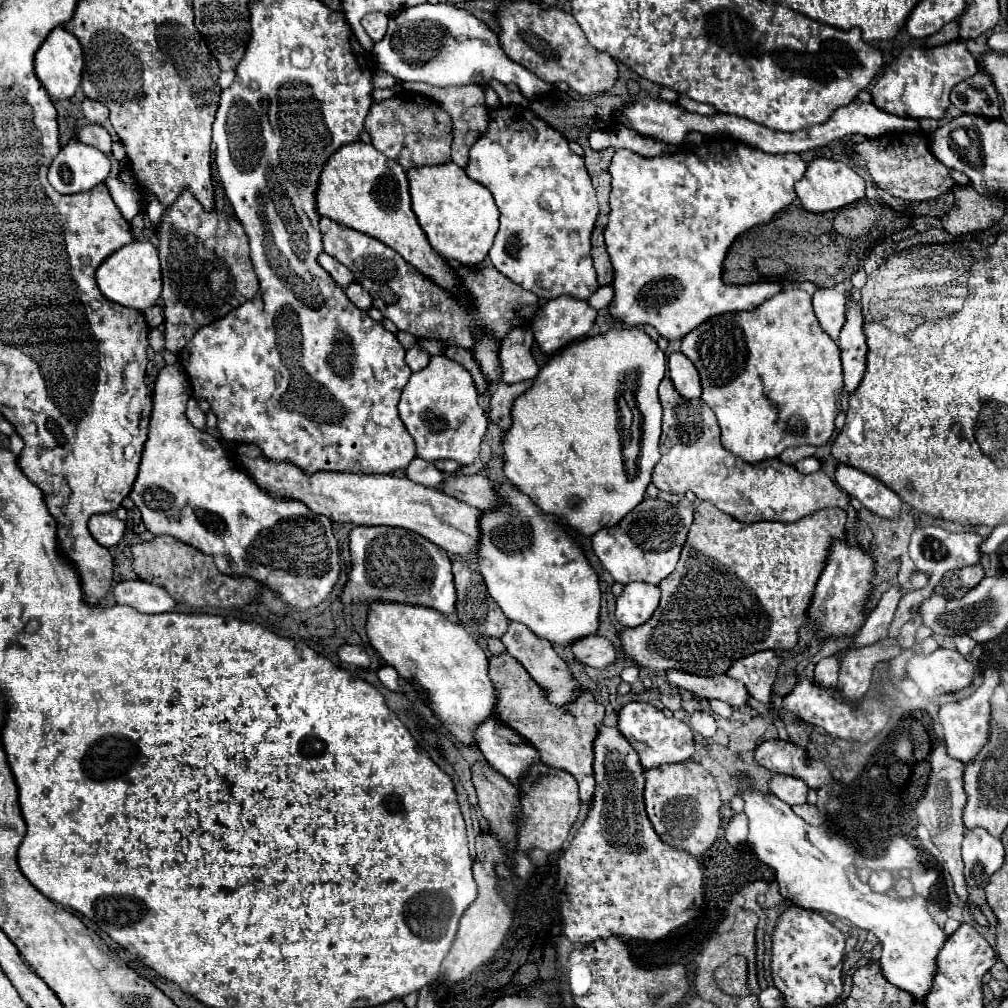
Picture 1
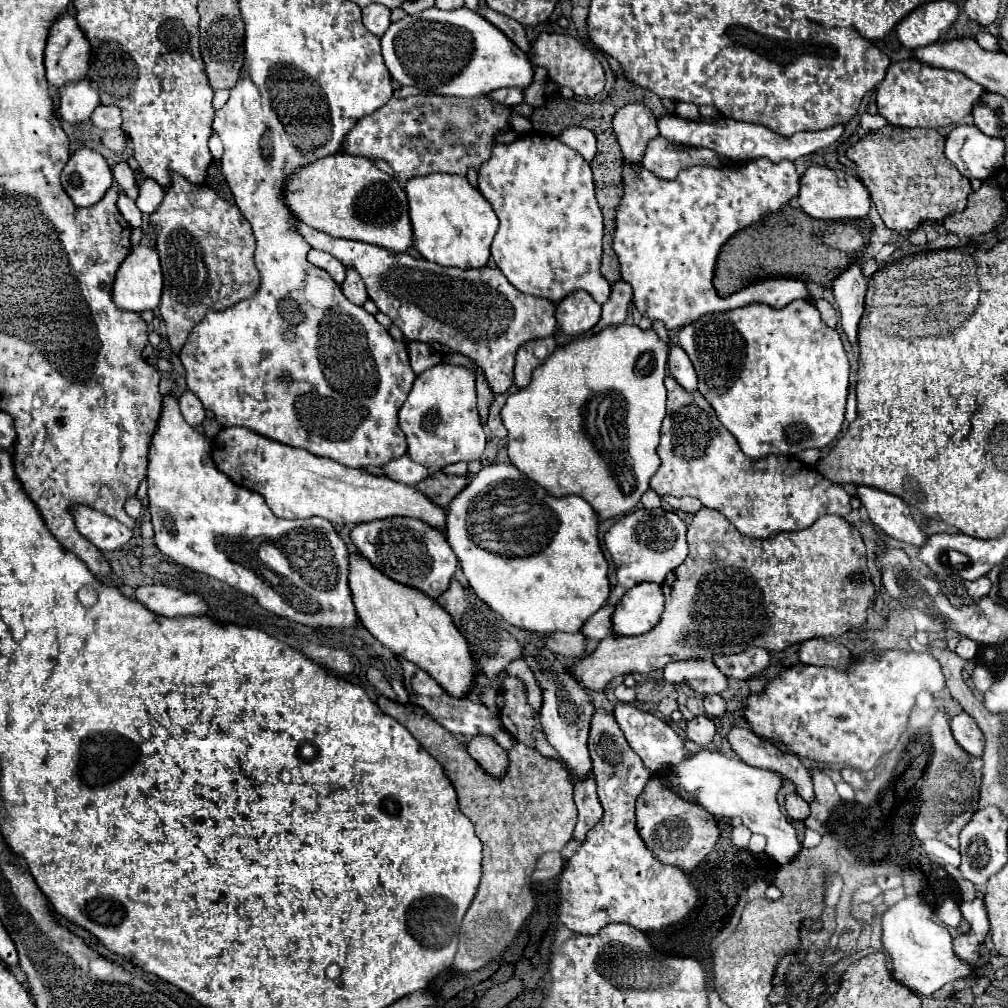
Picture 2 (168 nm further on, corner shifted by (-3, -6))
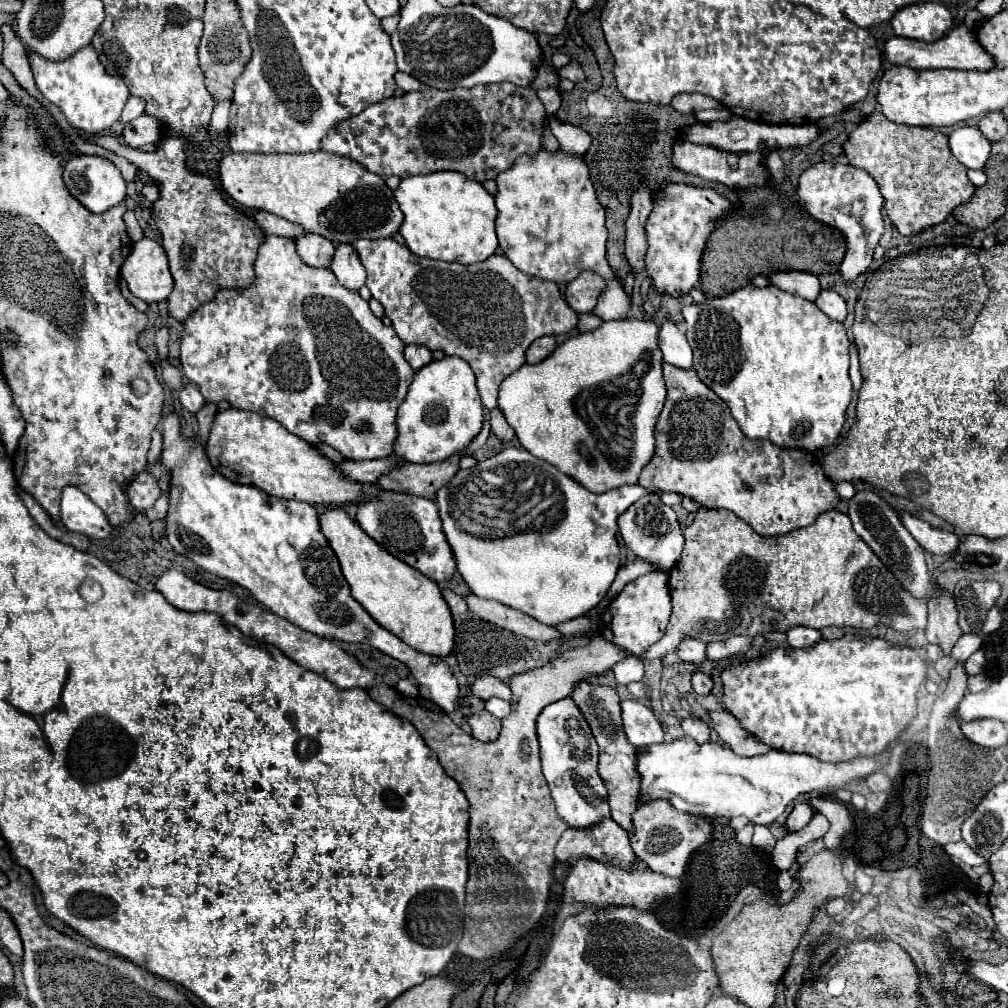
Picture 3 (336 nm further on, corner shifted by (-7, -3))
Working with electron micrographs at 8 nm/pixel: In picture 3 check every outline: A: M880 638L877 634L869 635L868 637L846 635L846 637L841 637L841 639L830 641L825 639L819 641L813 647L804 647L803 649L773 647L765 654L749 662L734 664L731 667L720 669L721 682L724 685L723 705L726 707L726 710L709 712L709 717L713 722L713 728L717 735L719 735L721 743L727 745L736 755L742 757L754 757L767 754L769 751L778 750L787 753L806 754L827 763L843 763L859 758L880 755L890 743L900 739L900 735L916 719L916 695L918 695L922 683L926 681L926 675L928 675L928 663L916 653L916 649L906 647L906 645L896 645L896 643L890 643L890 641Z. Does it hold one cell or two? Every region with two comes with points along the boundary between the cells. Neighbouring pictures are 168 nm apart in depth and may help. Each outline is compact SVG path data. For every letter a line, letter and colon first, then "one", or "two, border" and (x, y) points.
A: two, border (726, 710), (751, 734), (773, 749)

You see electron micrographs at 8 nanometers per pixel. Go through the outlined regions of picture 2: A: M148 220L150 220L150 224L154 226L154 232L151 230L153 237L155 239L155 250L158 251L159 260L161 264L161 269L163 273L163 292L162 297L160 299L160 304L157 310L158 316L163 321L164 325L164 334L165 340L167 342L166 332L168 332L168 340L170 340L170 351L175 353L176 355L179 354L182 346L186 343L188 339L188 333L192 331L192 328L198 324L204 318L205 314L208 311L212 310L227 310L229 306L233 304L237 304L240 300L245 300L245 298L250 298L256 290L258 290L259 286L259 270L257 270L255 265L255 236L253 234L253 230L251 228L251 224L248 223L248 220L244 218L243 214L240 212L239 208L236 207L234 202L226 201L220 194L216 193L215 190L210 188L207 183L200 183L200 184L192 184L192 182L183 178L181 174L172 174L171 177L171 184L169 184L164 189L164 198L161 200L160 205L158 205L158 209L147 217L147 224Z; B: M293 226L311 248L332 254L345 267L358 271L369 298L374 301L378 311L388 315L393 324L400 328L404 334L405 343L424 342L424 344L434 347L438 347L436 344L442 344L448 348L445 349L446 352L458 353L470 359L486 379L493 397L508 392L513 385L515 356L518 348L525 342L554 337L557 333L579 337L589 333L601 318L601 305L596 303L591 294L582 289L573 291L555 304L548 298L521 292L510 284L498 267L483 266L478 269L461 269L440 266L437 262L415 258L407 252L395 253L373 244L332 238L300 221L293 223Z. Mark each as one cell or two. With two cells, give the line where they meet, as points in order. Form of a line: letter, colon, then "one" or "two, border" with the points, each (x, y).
A: one
B: two, border (556, 304), (554, 315), (557, 321), (558, 332)

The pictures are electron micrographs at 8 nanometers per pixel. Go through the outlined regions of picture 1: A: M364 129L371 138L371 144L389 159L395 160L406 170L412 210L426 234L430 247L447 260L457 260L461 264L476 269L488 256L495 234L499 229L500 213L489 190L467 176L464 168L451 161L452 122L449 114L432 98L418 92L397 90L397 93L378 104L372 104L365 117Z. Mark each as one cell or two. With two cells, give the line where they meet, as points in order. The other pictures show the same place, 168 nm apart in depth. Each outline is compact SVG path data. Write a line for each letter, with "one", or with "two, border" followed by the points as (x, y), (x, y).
A: two, border (450, 161), (437, 165), (413, 167), (406, 171)

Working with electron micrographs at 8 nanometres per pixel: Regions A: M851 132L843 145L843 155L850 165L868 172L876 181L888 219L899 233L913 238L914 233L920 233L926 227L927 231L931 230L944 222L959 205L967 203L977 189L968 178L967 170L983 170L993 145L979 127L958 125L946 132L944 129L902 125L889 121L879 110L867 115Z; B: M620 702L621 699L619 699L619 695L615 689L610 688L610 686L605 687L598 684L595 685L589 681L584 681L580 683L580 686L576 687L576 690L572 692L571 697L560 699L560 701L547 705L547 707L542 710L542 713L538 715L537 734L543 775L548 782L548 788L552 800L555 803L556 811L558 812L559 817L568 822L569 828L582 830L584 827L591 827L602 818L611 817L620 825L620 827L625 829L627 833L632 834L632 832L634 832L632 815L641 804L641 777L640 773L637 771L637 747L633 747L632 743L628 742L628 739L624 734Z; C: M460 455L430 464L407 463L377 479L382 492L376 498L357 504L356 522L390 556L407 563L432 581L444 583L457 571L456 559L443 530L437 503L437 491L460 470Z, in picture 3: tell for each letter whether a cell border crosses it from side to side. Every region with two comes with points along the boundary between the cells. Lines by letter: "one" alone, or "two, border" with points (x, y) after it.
A: two, border (948, 132), (949, 151), (967, 169)
B: two, border (570, 698), (585, 718), (598, 747), (596, 772), (606, 789), (611, 816)
C: two, border (382, 490), (414, 494), (434, 501)

